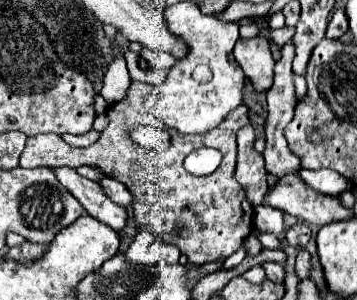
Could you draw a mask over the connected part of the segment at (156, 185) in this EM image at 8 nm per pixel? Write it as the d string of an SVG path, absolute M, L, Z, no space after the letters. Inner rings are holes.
M132 81L126 97L114 103L106 115L110 119L108 127L100 133L100 139L84 149L70 147L62 141L60 135L36 135L26 141L26 149L20 155L20 167L80 167L90 165L104 171L108 177L124 183L134 195L148 195L146 199L146 223L158 223L156 233L162 235L164 241L176 245L182 255L188 257L190 263L210 263L210 261L224 261L228 255L238 251L244 239L252 233L252 217L254 207L248 203L244 189L234 179L234 165L236 165L236 131L248 123L250 111L246 105L238 107L230 113L216 129L204 135L184 135L174 128L167 127L152 114L156 86L140 81ZM132 125L150 125L152 129L168 131L172 137L170 149L154 151L142 149L128 139L128 129ZM200 147L214 147L222 153L220 167L206 175L196 177L184 169L184 157ZM176 225L184 225L182 235L174 235L172 229Z

